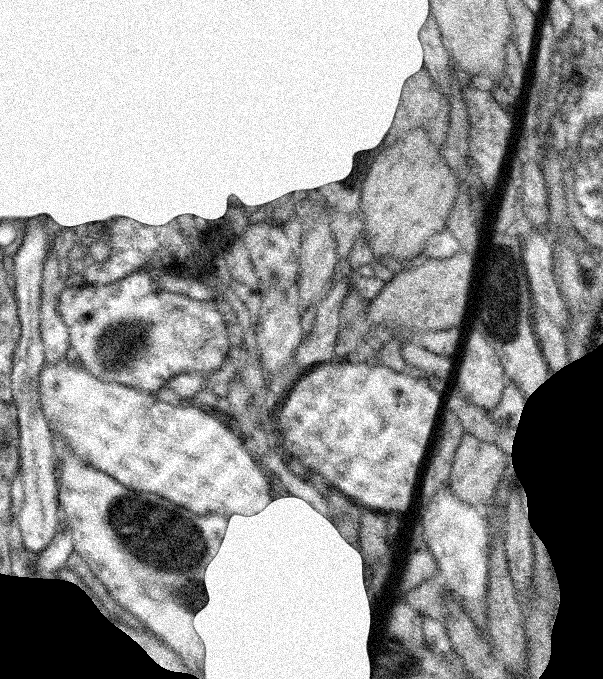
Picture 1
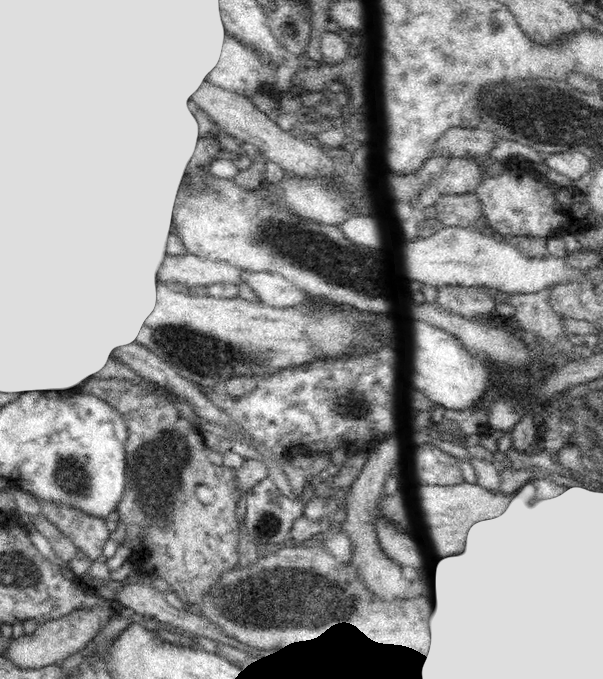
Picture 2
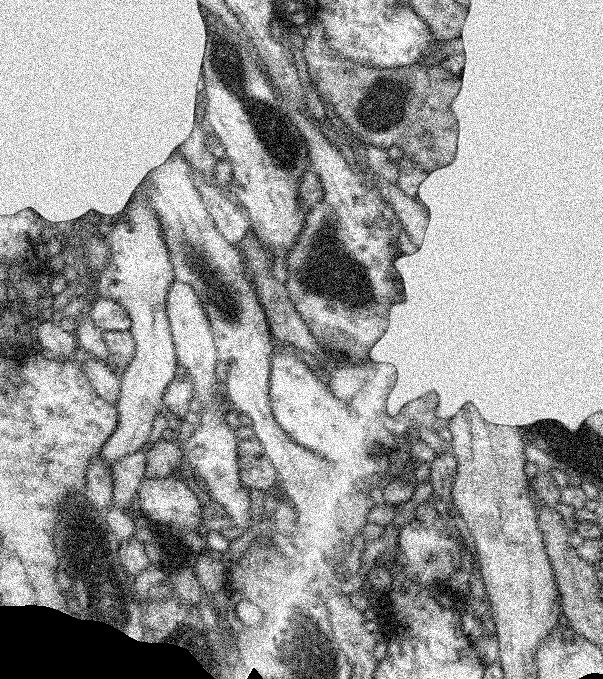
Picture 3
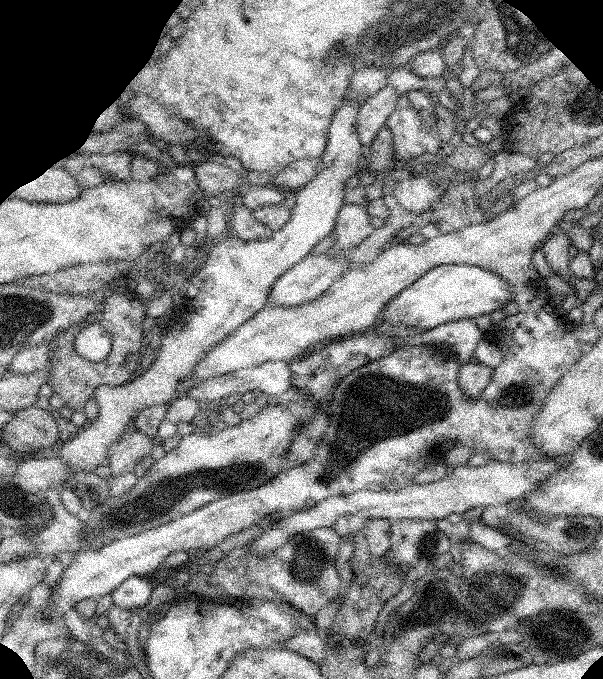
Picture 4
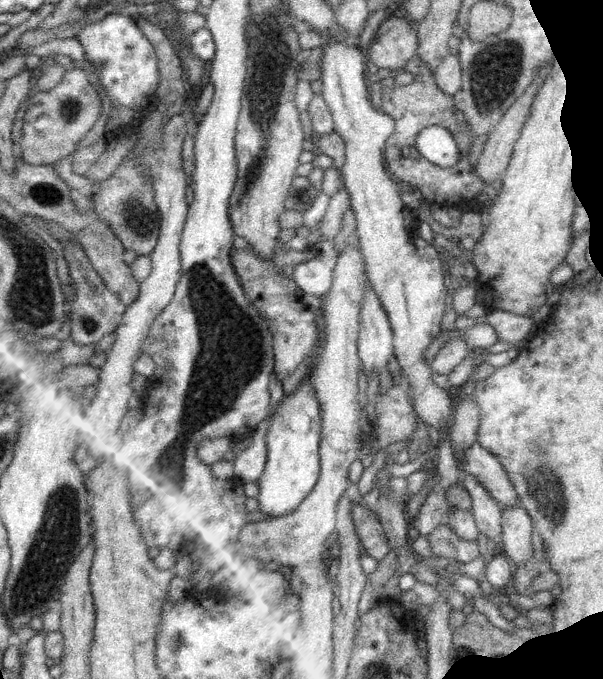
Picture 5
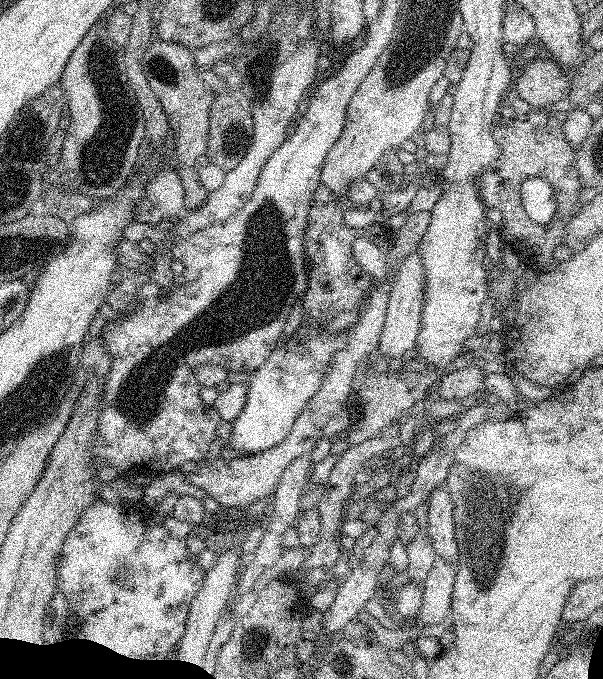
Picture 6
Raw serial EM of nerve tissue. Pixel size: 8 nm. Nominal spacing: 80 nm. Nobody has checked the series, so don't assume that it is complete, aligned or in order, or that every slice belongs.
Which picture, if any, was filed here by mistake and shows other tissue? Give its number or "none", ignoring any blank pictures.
1

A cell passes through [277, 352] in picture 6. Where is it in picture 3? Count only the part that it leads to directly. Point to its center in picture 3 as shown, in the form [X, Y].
[307, 409]

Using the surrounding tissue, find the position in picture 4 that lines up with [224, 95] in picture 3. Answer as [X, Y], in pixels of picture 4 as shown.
[184, 467]

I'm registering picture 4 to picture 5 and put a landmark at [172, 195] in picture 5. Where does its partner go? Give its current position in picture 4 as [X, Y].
[272, 538]

